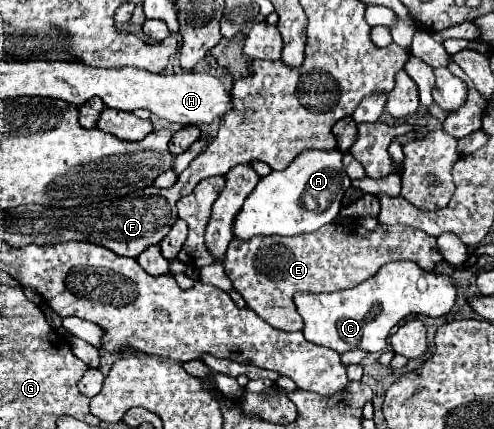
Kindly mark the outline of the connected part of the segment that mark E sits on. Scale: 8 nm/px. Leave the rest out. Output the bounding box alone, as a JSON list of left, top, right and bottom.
[224,223,442,331]

